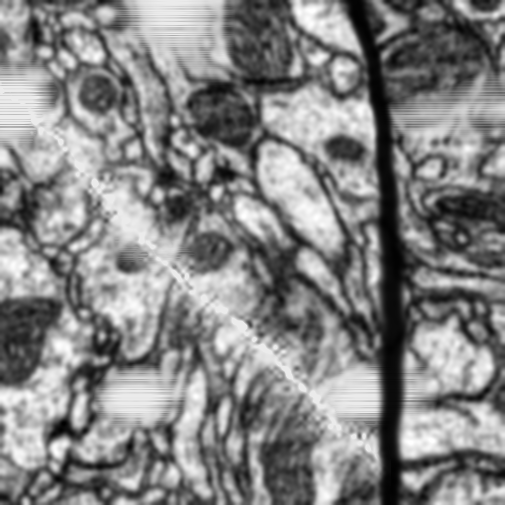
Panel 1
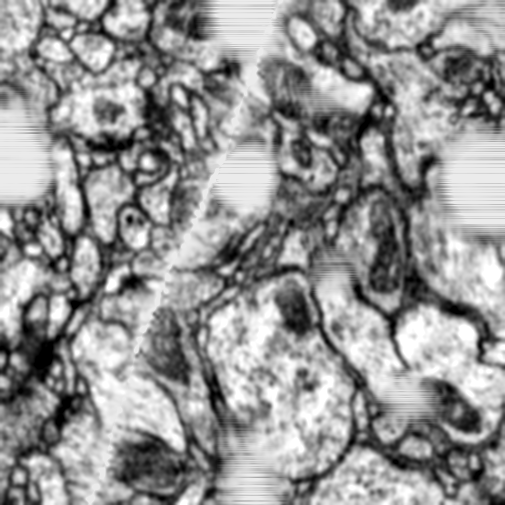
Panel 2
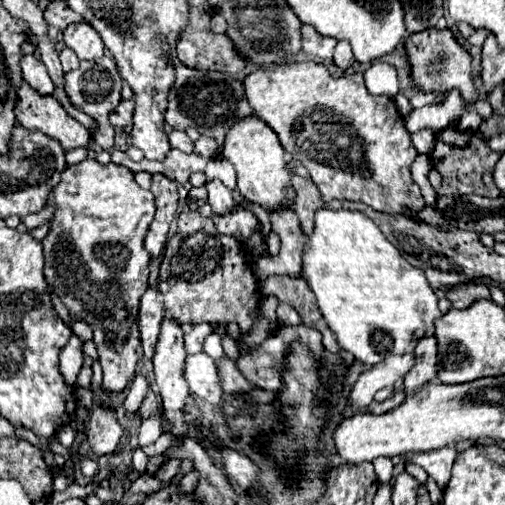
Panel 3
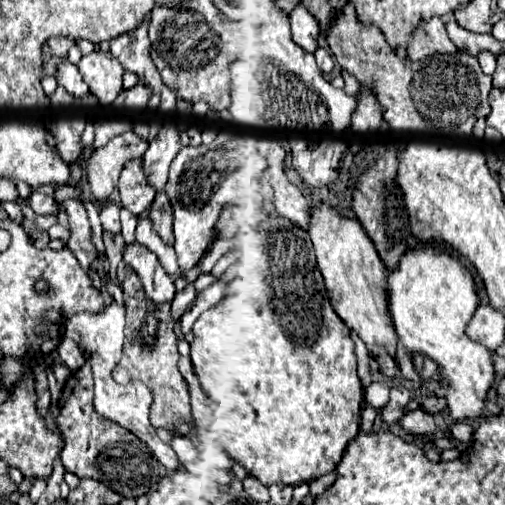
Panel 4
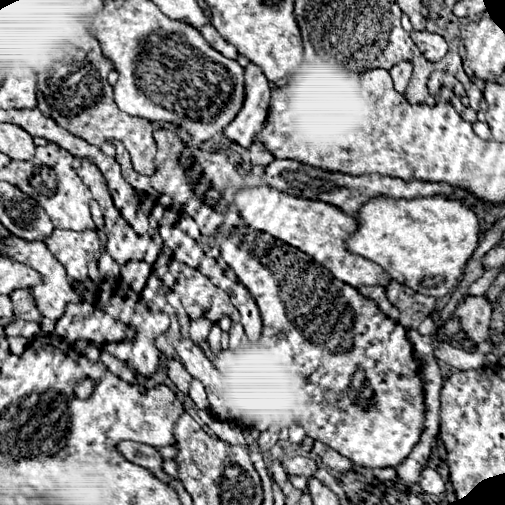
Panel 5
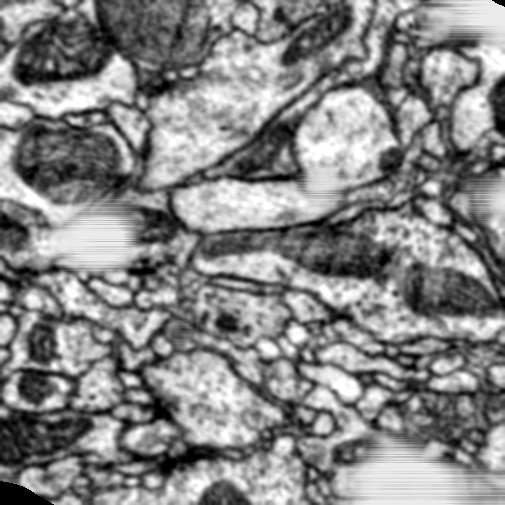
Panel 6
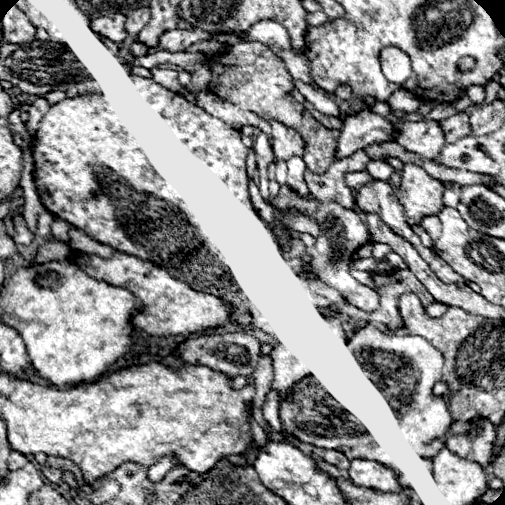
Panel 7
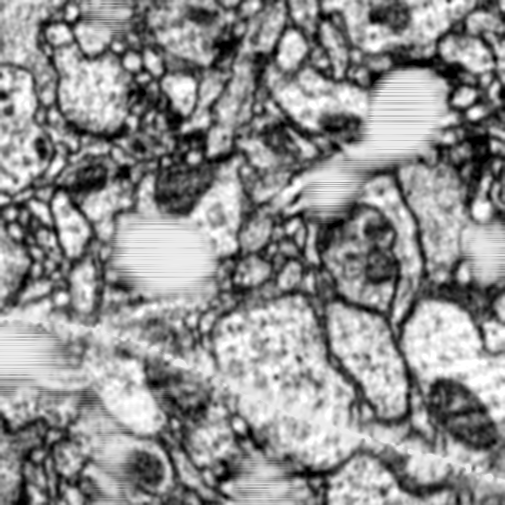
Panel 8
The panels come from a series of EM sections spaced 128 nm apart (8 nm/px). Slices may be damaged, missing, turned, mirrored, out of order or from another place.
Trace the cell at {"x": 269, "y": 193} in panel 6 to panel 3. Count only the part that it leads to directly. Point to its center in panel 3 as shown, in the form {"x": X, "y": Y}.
{"x": 261, "y": 172}

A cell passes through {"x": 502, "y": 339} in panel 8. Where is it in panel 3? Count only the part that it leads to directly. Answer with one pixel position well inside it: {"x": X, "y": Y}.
{"x": 392, "y": 370}

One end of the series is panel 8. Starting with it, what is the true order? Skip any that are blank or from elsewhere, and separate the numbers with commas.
8, 2, 4, 7, 5, 6, 1, 3

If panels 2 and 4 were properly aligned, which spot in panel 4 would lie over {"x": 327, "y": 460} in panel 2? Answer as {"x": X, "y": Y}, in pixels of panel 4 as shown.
{"x": 331, "y": 456}

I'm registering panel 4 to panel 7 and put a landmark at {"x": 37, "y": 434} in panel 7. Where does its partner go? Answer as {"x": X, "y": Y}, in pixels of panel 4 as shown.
{"x": 504, "y": 226}

